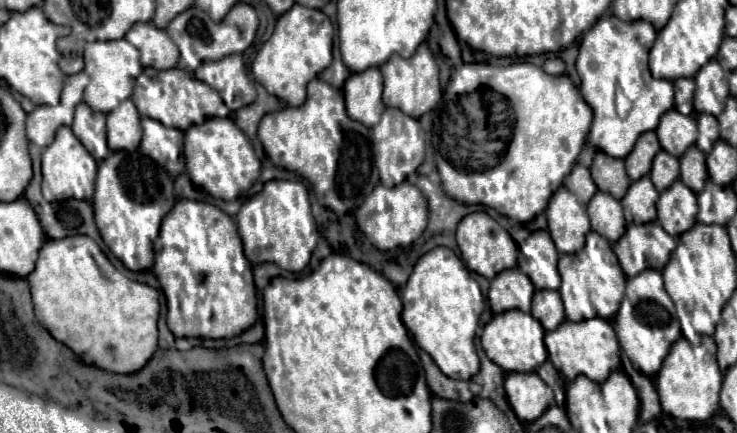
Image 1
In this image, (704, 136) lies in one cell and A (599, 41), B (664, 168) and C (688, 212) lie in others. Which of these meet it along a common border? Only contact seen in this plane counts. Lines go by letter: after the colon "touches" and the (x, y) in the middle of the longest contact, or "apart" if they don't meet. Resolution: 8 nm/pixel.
A: apart
B: apart
C: apart

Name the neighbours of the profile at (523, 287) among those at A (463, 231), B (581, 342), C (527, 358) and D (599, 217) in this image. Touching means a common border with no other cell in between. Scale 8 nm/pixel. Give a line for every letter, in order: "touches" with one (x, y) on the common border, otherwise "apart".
A: touches (503, 270)
B: apart
C: touches (513, 309)
D: apart

